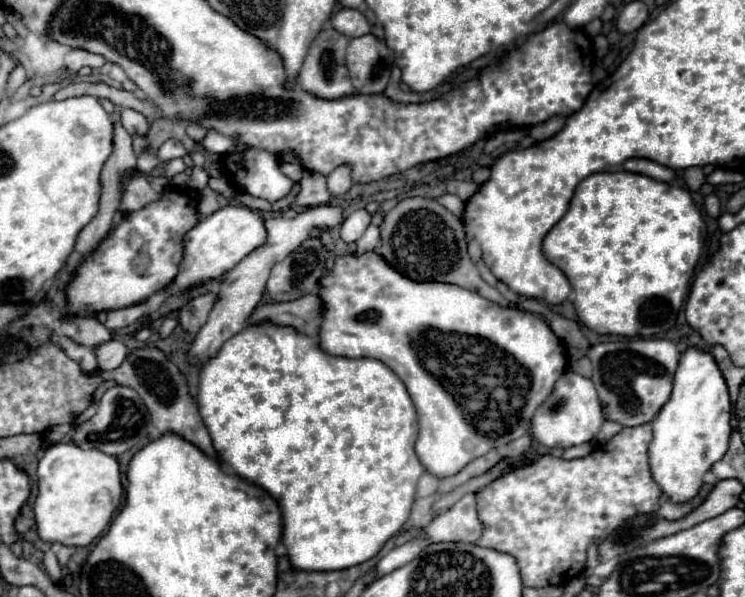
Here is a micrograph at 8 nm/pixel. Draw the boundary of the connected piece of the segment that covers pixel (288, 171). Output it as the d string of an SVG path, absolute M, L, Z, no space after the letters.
M283 162L283 164L279 164L279 168L281 168L281 172L283 172L285 176L293 178L295 182L299 182L301 176L305 174L305 170L303 170L301 164L287 164L287 162Z

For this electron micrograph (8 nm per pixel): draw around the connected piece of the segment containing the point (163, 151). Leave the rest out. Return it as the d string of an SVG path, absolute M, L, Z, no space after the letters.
M167 140L159 150L157 150L157 158L159 162L167 162L171 158L181 158L185 156L187 150L183 148L183 144L179 140Z

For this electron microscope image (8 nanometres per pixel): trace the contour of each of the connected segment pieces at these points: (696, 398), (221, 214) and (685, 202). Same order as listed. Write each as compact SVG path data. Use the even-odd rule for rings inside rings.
M695 348L687 350L675 372L671 398L651 422L653 440L649 446L649 468L665 498L685 504L699 494L703 476L729 448L729 420L729 392L713 356Z
M225 206L211 216L203 218L193 230L185 234L185 254L179 266L179 274L171 288L193 288L201 282L215 280L229 272L229 268L235 268L253 248L259 248L265 244L265 220L255 210L247 206Z
M619 170L619 172L597 172L597 174L591 174L587 176L585 180L579 182L579 186L575 188L575 194L571 198L571 204L569 204L569 210L567 214L551 228L551 232L545 236L543 240L543 252L547 256L547 260L557 266L571 282L573 286L573 292L575 292L575 310L577 310L577 316L579 320L591 328L593 332L597 334L619 334L619 336L655 336L655 334L661 334L661 332L667 332L675 320L677 320L677 314L683 306L683 300L687 298L689 294L689 286L691 286L691 280L693 280L693 274L695 274L695 266L699 262L699 256L701 256L701 248L703 248L703 242L701 242L701 224L703 224L703 218L701 218L701 212L697 210L697 206L693 204L691 200L691 194L679 186L671 186L671 184L665 184L665 182L659 182L659 180L653 180L649 176L641 176L641 174L633 174L633 172L625 172L625 170Z

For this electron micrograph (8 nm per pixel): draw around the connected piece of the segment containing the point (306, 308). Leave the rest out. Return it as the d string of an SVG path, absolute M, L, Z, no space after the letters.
M301 296L301 300L291 300L285 304L263 304L257 306L249 318L249 324L261 324L261 320L273 320L273 324L297 328L297 332L317 338L321 300L313 296Z

